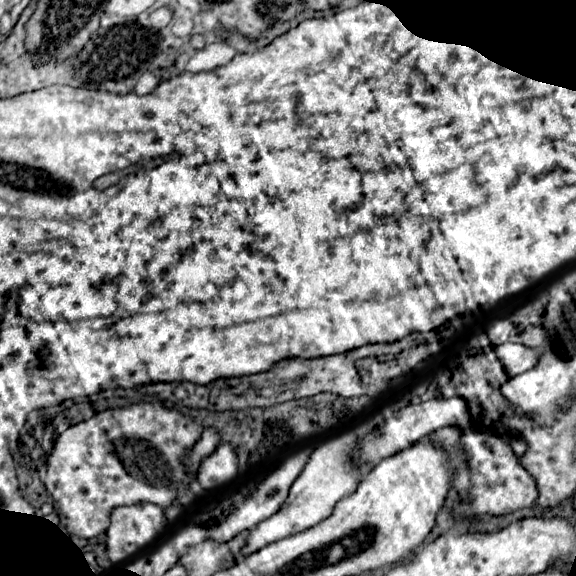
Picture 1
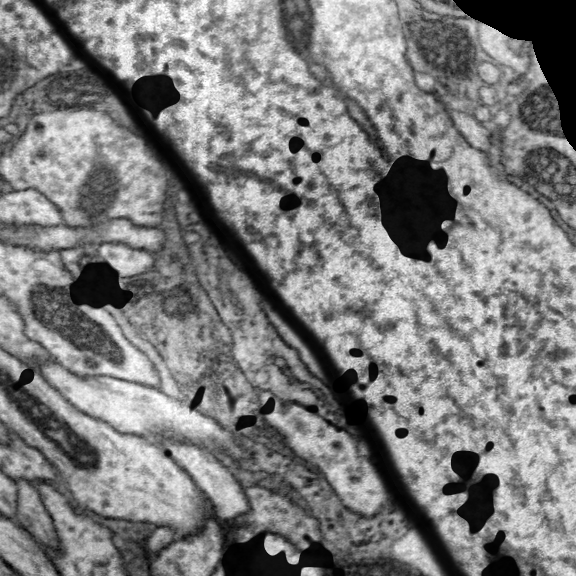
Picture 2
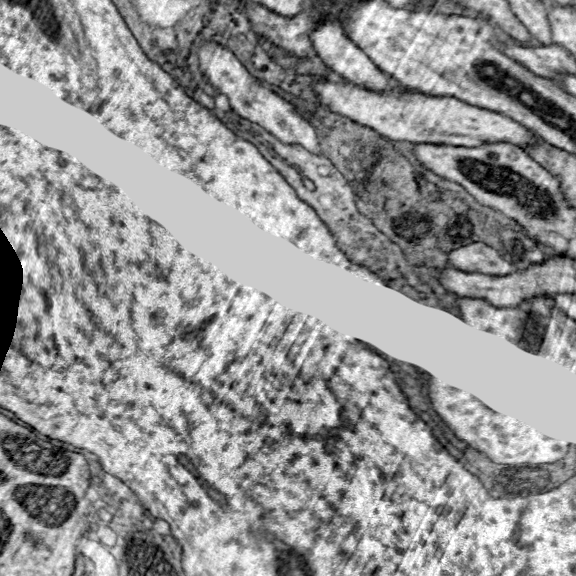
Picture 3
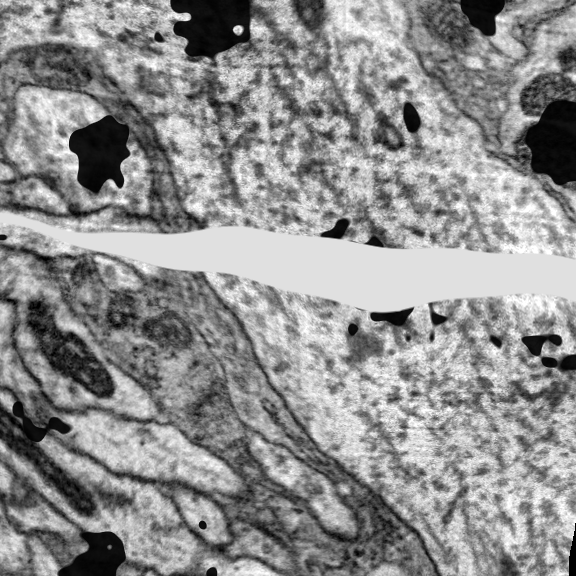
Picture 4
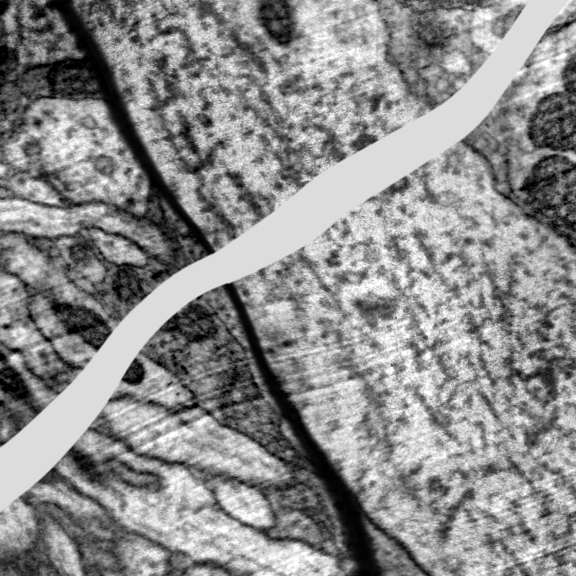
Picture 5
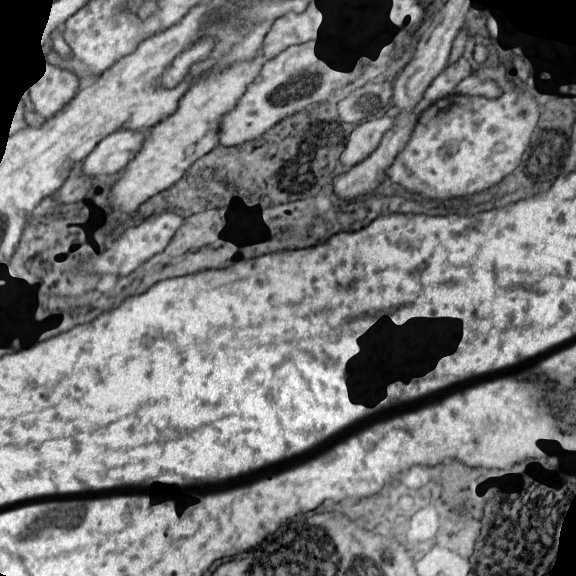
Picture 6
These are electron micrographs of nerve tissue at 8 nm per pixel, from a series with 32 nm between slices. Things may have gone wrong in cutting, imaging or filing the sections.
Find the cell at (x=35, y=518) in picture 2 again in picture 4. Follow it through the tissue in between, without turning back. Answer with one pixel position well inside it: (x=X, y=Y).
(x=49, y=571)

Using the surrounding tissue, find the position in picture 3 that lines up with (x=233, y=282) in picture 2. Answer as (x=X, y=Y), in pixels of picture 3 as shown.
(x=367, y=253)

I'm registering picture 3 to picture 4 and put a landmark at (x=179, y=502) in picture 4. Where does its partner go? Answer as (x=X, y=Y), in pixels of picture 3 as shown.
(x=370, y=68)

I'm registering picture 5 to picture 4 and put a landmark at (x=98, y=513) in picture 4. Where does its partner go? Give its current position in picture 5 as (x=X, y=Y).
(x=114, y=488)

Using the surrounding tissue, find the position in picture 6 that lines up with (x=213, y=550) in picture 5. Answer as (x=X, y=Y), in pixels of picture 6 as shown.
(x=87, y=109)

